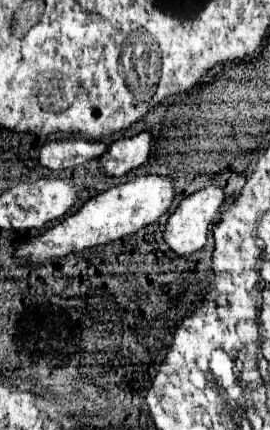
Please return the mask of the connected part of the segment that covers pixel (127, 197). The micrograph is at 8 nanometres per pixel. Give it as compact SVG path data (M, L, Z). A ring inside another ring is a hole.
M148 174L148 176L136 176L132 182L124 182L120 186L114 186L106 192L100 192L98 196L90 198L78 212L70 214L50 230L46 230L42 236L26 242L22 248L18 248L20 260L32 260L32 264L42 264L50 258L60 258L70 252L78 252L84 248L94 248L100 244L114 242L122 236L134 234L140 228L156 222L164 212L170 210L172 200L176 196L176 176L164 176L164 174Z

